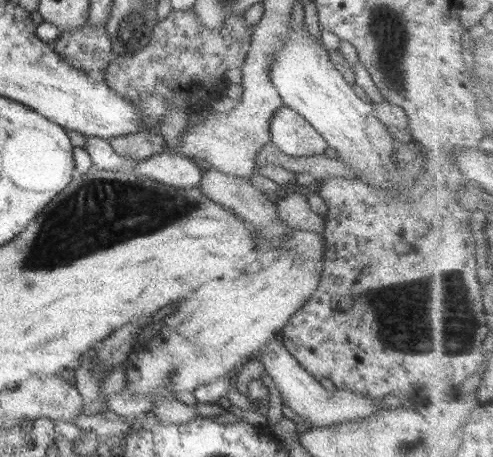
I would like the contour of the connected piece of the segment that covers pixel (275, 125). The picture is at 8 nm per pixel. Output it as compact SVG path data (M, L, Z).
M282 105L271 118L269 131L274 146L282 151L284 158L324 155L328 148L326 140L293 108Z

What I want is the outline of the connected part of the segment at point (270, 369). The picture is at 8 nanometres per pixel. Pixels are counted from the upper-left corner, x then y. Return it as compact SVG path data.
M279 337L264 343L257 354L268 376L272 377L282 398L284 398L284 404L292 408L302 418L310 420L312 424L308 423L308 426L311 428L325 427L346 421L366 420L376 416L377 413L374 412L375 407L373 406L374 400L356 394L347 388L337 387L334 393L324 389L320 381L299 365L299 362L290 354Z

